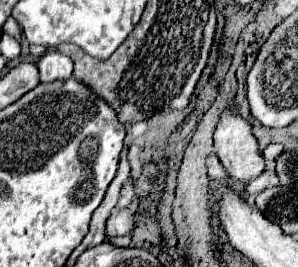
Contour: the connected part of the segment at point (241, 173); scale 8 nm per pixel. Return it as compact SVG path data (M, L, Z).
M232 111L222 113L214 133L214 153L234 183L248 183L264 171L252 125Z

